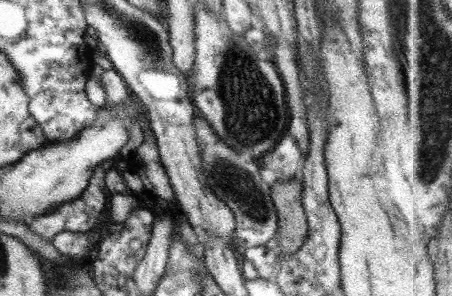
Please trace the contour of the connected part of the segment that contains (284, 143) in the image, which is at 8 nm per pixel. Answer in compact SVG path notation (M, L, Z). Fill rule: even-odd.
M285 134L271 148L265 166L260 169L261 179L267 185L285 180L299 173L302 156L296 140Z

